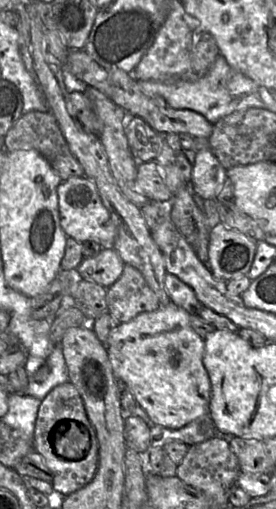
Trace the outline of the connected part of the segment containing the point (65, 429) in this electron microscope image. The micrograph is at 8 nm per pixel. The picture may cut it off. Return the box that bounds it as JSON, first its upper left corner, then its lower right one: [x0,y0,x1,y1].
[54,421,90,460]

